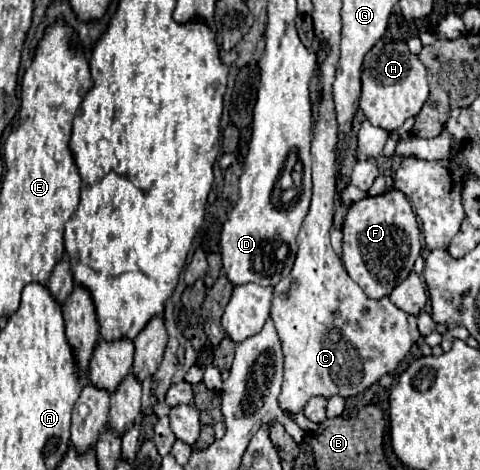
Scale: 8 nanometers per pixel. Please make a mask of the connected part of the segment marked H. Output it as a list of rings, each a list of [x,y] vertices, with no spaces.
[[[378,42],[364,58],[362,70],[362,96],[360,110],[370,120],[370,124],[380,126],[388,132],[400,128],[410,116],[416,116],[424,102],[428,100],[428,80],[426,68],[414,56],[406,42]]]

